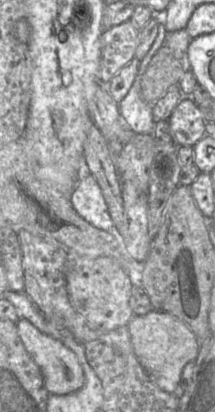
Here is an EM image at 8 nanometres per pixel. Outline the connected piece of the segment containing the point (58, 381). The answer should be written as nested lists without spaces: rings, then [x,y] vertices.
[[[20,318],[16,323],[21,341],[40,368],[45,386],[52,395],[66,395],[78,391],[85,384],[85,375],[76,354],[60,341],[42,333],[31,322]]]

